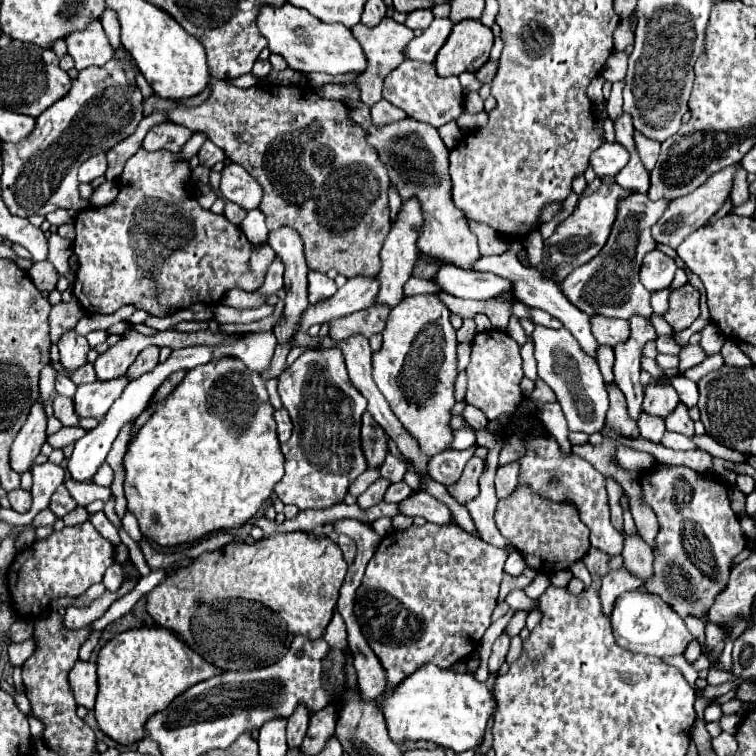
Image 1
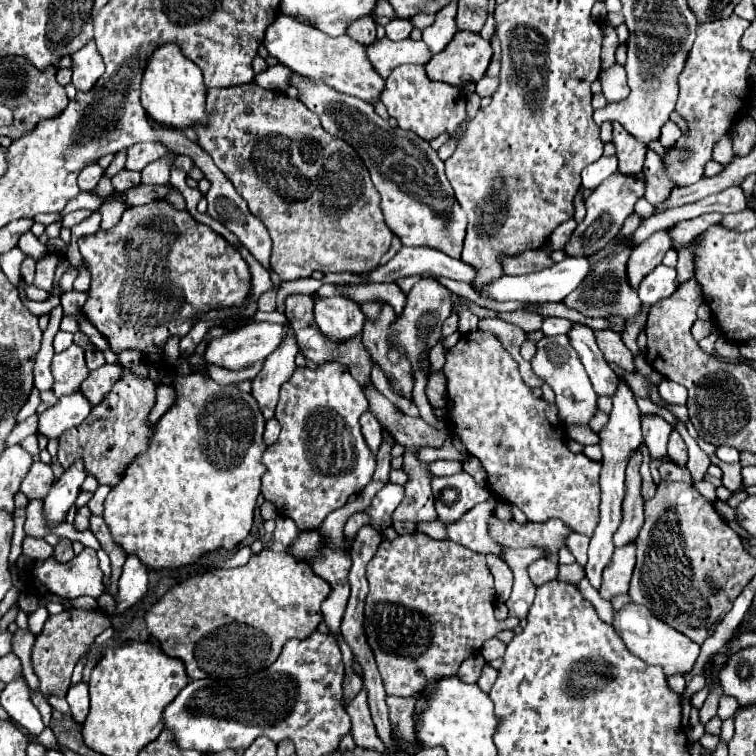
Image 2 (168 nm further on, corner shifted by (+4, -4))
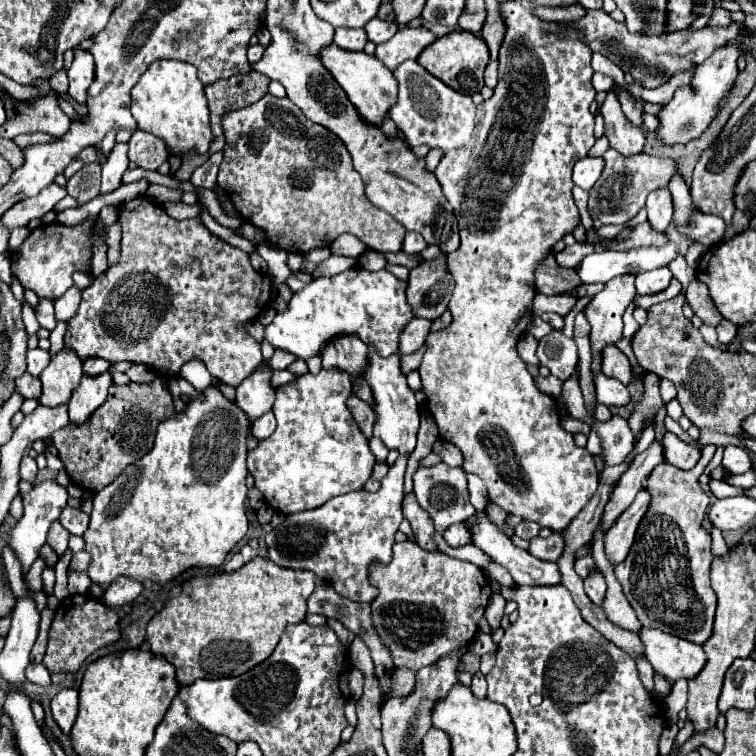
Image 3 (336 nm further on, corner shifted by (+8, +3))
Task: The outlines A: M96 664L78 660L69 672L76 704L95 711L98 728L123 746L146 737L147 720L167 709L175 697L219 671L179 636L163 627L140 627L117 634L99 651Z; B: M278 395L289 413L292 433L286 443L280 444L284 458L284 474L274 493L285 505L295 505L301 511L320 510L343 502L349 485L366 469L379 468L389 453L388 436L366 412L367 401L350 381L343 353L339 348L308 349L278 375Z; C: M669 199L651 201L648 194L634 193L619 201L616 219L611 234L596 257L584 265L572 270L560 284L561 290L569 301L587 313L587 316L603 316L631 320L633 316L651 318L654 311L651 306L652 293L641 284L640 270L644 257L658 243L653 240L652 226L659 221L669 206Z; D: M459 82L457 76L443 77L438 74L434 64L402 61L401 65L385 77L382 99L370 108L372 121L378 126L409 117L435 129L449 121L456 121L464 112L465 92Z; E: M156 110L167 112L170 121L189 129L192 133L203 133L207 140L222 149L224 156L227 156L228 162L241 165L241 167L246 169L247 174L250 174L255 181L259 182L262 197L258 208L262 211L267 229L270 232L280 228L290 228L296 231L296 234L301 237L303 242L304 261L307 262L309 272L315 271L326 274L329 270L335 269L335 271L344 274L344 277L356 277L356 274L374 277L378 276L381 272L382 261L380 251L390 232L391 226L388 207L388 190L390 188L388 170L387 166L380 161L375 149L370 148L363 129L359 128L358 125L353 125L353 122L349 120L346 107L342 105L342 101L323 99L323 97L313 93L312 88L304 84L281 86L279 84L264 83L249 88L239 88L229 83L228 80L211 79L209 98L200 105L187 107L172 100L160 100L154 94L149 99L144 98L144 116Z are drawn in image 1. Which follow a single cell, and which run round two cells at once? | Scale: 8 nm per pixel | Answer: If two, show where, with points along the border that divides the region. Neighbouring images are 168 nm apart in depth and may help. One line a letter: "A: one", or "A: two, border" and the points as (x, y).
A: two, border (96, 664), (97, 691), (94, 708)
B: two, border (366, 412), (361, 416), (360, 442), (368, 466)
C: one
D: two, border (382, 99), (384, 98), (394, 104), (407, 116)
E: one

